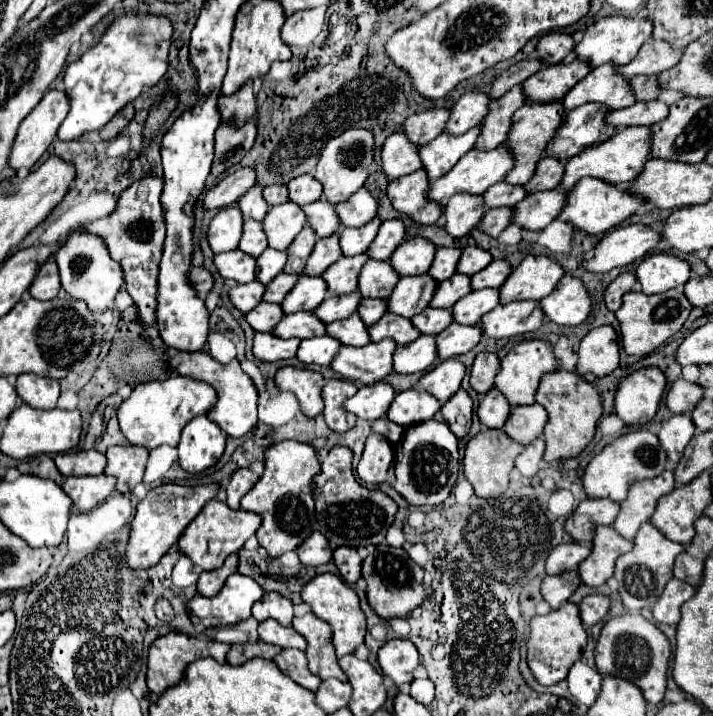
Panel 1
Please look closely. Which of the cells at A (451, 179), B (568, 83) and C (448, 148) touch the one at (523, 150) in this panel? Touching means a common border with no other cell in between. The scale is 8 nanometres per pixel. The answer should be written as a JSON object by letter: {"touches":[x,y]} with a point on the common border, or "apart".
{"A":{"touches":[514,160]},"B":{"touches":[545,102]},"C":"apart"}

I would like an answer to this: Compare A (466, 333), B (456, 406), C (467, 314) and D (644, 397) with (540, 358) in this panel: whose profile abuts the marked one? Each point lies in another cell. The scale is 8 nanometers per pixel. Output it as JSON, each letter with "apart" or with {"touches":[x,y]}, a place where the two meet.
{"A":"apart","B":"apart","C":"apart","D":"apart"}

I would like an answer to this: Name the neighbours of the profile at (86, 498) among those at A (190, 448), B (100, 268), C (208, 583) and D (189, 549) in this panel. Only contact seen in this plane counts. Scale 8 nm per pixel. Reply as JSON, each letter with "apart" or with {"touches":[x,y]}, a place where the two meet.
{"A":"apart","B":"apart","C":"apart","D":"apart"}

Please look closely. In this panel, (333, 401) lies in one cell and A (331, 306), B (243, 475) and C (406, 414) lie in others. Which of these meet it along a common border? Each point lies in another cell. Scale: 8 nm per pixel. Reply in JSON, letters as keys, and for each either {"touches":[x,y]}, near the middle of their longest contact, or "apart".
{"A":"apart","B":"apart","C":"apart"}

